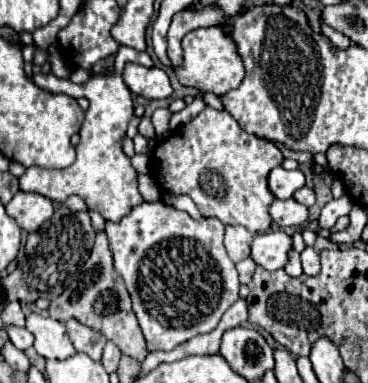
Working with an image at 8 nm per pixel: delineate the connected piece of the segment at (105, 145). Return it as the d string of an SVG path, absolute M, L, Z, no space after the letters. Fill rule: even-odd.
M122 45L116 53L114 75L110 75L108 79L94 77L82 85L76 85L70 79L59 79L52 73L34 73L32 75L32 81L38 87L42 87L50 93L65 93L75 99L86 97L89 107L78 133L80 141L75 147L74 163L60 171L28 167L26 173L20 177L22 191L34 191L52 201L66 201L70 195L80 195L86 201L88 209L96 209L106 221L114 221L114 223L120 221L124 215L128 215L132 211L132 207L136 207L144 201L138 191L138 185L136 185L136 171L130 165L130 157L126 157L126 153L122 151L122 137L126 135L126 127L128 127L128 121L132 119L132 111L134 111L132 93L128 91L128 87L122 79L122 71L128 63L138 63L148 68L154 65L146 51L140 53L132 47Z

